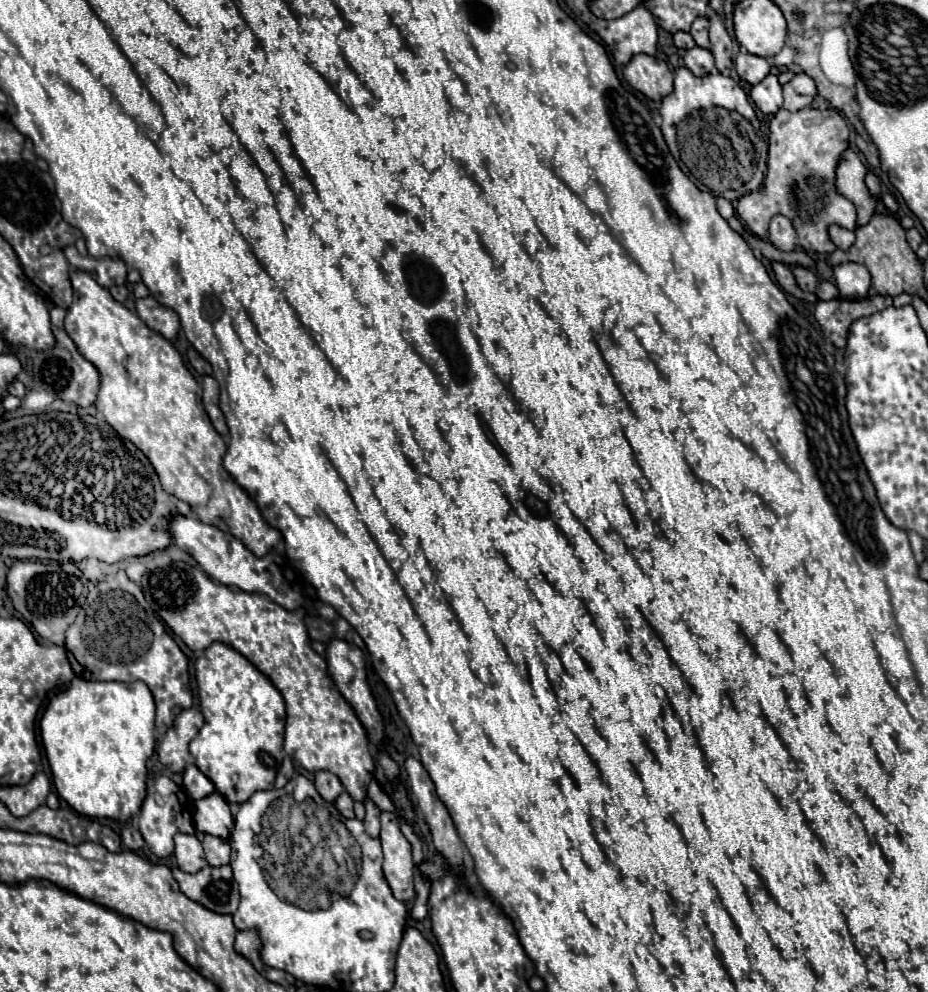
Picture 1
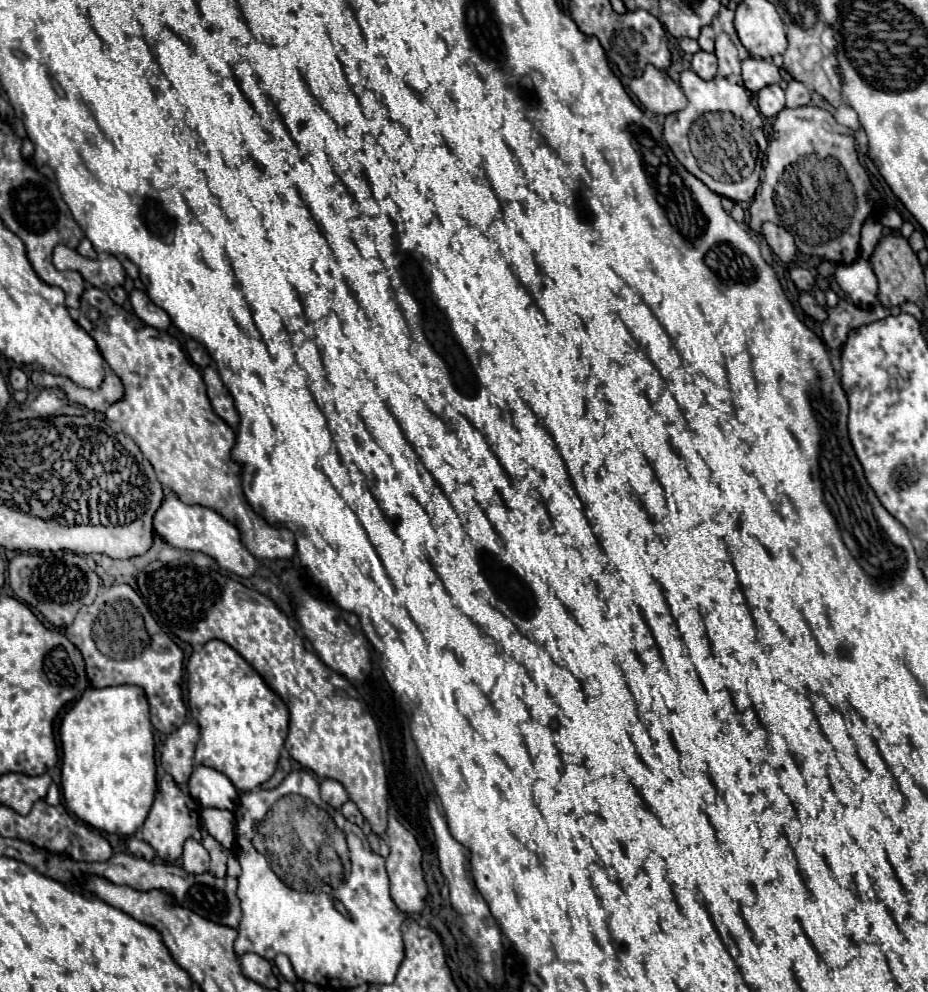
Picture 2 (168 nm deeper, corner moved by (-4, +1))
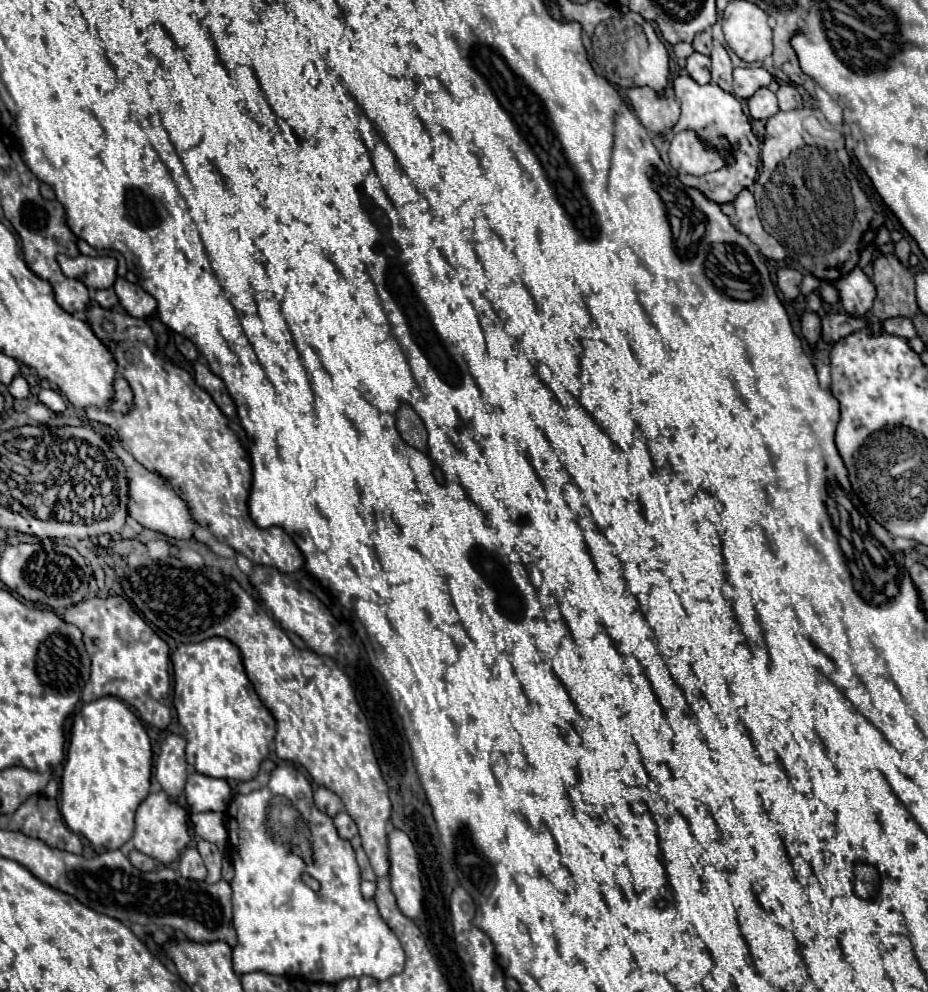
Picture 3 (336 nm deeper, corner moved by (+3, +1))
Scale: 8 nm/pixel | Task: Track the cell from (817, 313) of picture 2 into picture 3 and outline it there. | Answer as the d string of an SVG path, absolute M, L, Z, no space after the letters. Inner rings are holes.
M806 312L802 316L802 334L810 346L816 346L820 340L820 316L814 312Z

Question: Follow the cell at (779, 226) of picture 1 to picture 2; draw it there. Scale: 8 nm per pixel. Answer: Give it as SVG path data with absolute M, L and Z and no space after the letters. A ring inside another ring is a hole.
M765 222L761 234L763 234L765 240L769 242L771 250L773 250L783 262L789 262L789 260L795 256L797 248L795 248L793 236L791 236L785 228L781 228L781 226L773 224L773 222Z

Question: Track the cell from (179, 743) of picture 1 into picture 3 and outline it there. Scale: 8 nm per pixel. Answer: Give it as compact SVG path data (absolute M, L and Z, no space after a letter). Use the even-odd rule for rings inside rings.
M170 734L162 742L158 760L155 760L154 777L162 786L162 790L168 794L168 798L174 802L182 796L188 776L184 748L186 748L186 740L182 736Z

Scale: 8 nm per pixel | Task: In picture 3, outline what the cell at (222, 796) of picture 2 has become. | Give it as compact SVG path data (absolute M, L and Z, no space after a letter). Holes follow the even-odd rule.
M192 772L186 780L186 800L190 812L224 812L232 800L232 788L222 778Z

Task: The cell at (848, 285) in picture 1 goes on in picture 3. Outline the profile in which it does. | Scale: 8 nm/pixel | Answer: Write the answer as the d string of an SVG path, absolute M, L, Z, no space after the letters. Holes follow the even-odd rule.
M856 266L848 276L834 282L834 286L840 290L840 302L850 316L864 318L866 312L872 308L876 288L870 278L860 270L860 266Z

